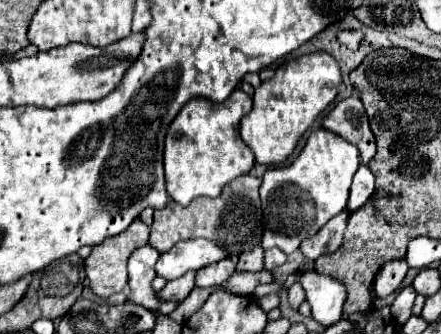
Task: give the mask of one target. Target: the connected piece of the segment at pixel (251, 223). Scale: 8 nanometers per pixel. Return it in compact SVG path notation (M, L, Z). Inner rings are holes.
M240 175L234 181L230 181L216 199L200 197L200 199L194 199L188 207L180 207L170 201L168 207L154 211L154 223L150 227L150 245L156 251L166 253L174 247L174 243L182 239L202 237L224 247L226 253L232 257L238 257L240 253L254 249L256 245L260 245L260 237L262 237L260 195L258 195L260 185L262 185L262 179L254 175Z

